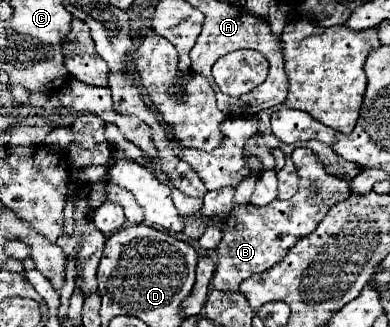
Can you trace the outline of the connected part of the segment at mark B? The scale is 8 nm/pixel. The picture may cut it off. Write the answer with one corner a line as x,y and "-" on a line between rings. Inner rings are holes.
304,147
294,149
292,153
294,165
298,165
298,177
300,177
300,187
296,195
288,201
274,199
266,207
236,207
228,217
222,221
208,221
200,219
200,213
194,215
194,219
202,221
204,225
216,225
222,229
224,237
216,249
218,257
218,267
214,275
214,287
220,291
236,291
240,283
256,273
264,273
276,263
284,259
284,255
296,245
298,239
310,235
318,223
324,219
328,209
340,201
346,201
352,195
350,183
344,179
338,179
334,175
328,175
320,163
320,159
-
314,183
318,187
318,195
310,197
308,195
308,185

